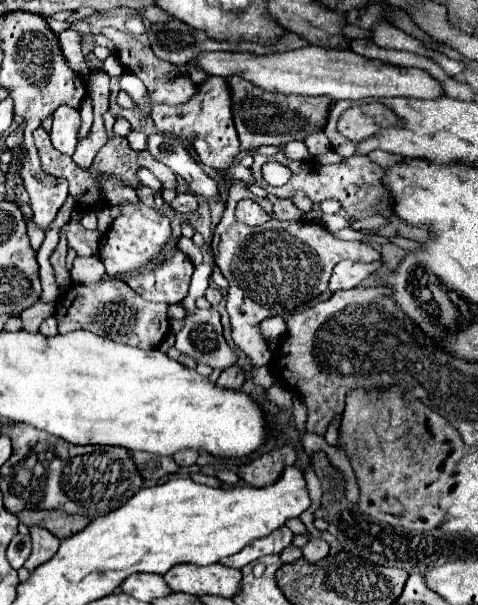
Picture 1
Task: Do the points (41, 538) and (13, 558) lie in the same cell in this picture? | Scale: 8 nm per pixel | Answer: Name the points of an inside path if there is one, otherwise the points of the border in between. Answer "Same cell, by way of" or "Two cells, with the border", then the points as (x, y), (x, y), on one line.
Two cells, with the border (24, 567), (26, 560), (28, 560), (31, 554), (31, 538), (29, 535)

